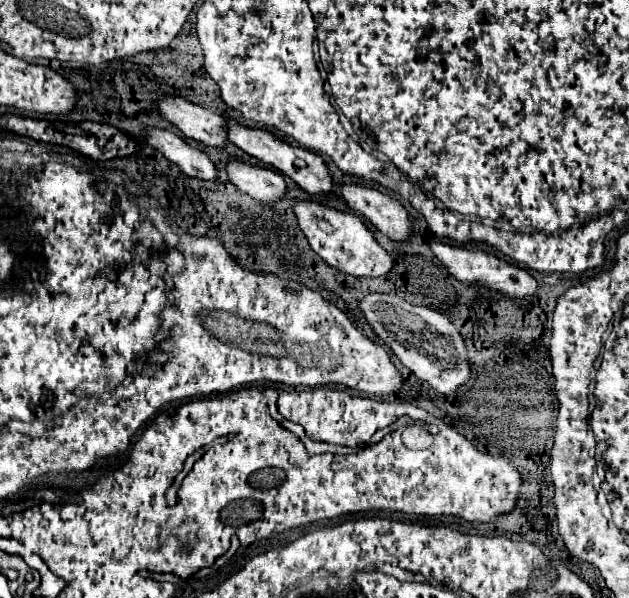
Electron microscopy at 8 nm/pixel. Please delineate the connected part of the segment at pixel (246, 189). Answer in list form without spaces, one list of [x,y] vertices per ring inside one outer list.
[[[230,161],[226,173],[228,173],[230,181],[242,193],[250,195],[252,199],[256,199],[264,205],[272,205],[286,193],[284,177],[276,171],[270,171],[264,167],[254,167],[254,165],[240,163],[240,161]]]

